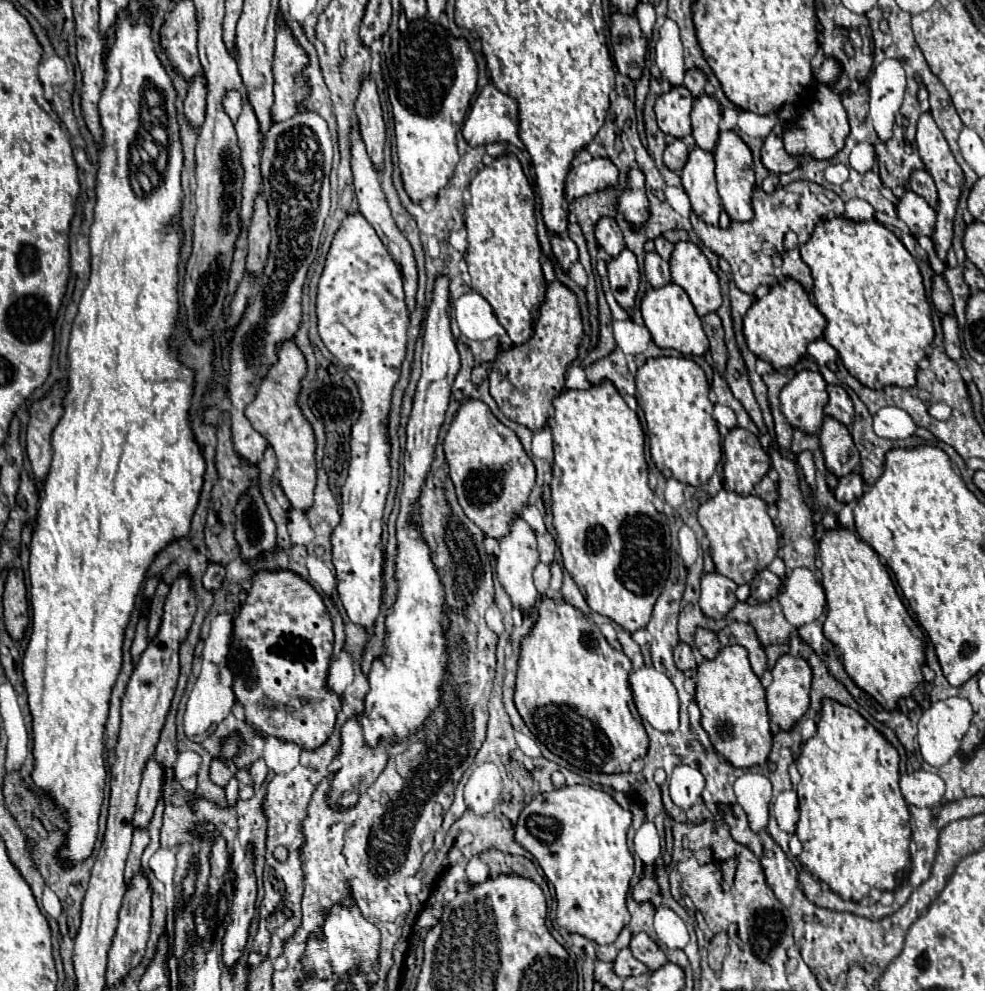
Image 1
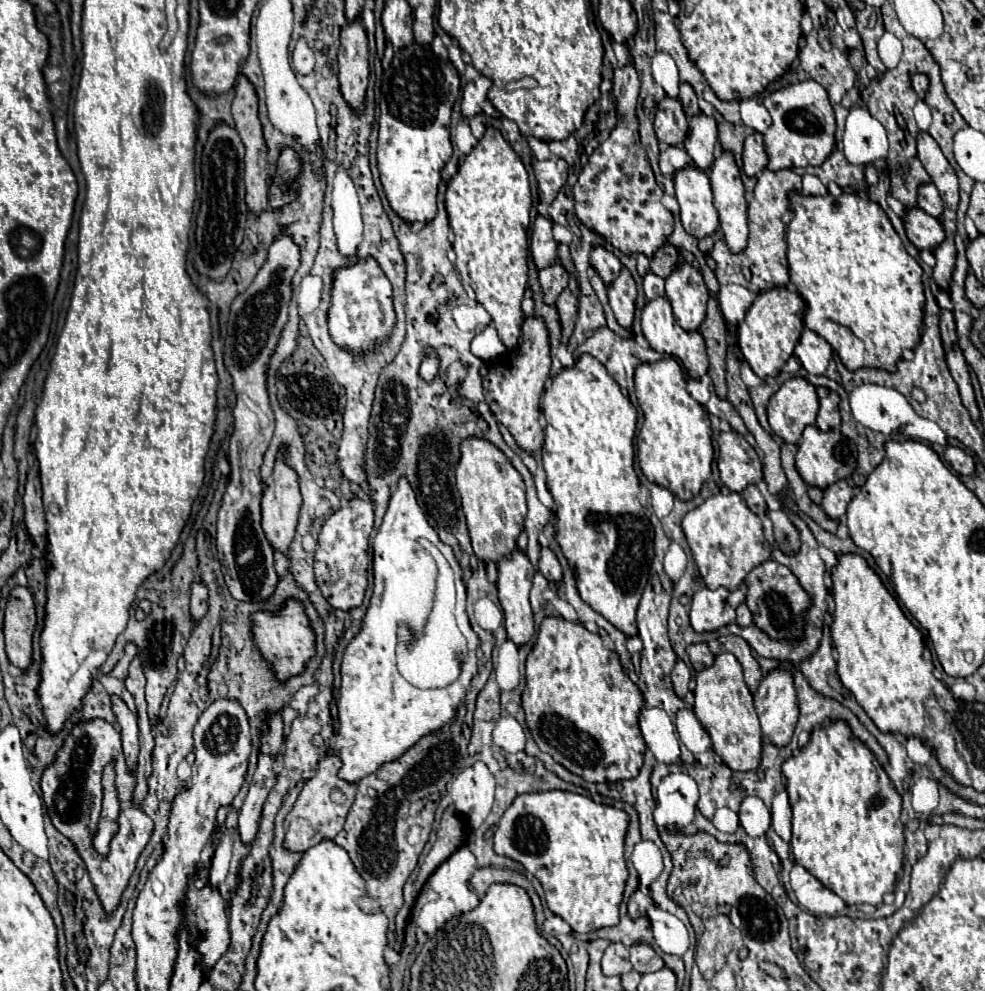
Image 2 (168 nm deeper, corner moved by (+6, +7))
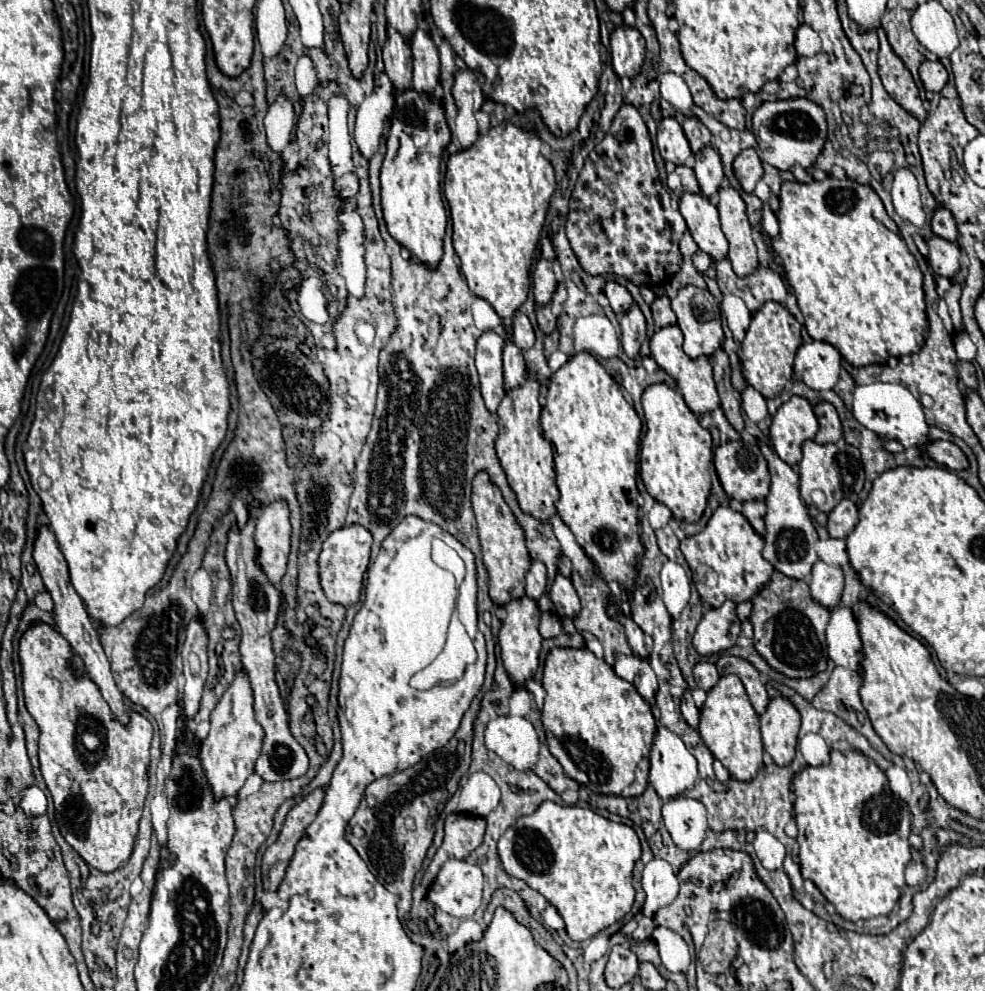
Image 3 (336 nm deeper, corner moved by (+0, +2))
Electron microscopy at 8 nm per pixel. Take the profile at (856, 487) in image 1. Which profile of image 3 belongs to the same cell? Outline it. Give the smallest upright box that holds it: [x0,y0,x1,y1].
[828,499,858,539]

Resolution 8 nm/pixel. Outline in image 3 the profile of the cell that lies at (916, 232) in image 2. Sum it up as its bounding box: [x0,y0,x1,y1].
[928,235,960,279]

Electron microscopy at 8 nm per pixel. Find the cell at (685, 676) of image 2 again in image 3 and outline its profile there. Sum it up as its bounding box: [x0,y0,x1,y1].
[680,689,700,727]

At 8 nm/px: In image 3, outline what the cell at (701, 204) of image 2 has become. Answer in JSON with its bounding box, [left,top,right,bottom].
[680,191,728,261]

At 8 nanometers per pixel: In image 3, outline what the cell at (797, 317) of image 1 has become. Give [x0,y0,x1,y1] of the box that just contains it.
[740,301,802,399]

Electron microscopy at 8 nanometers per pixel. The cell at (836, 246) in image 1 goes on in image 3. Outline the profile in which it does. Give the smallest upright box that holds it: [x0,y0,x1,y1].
[774,177,928,367]

